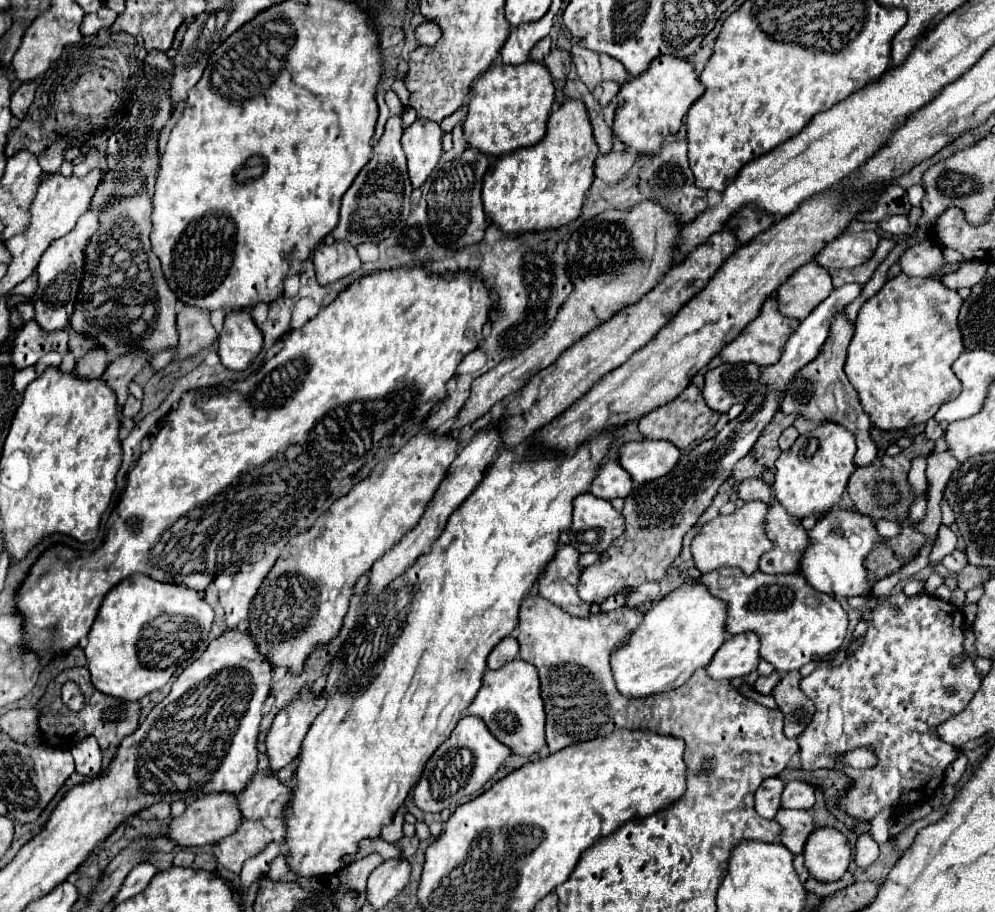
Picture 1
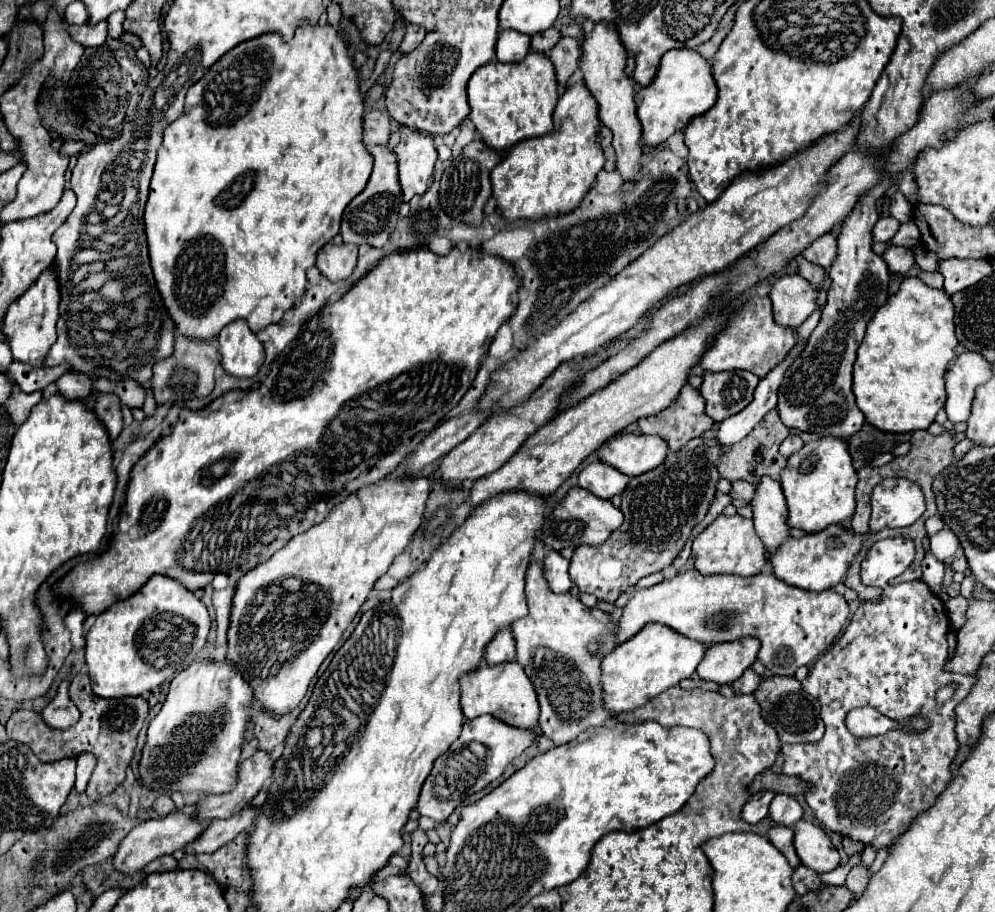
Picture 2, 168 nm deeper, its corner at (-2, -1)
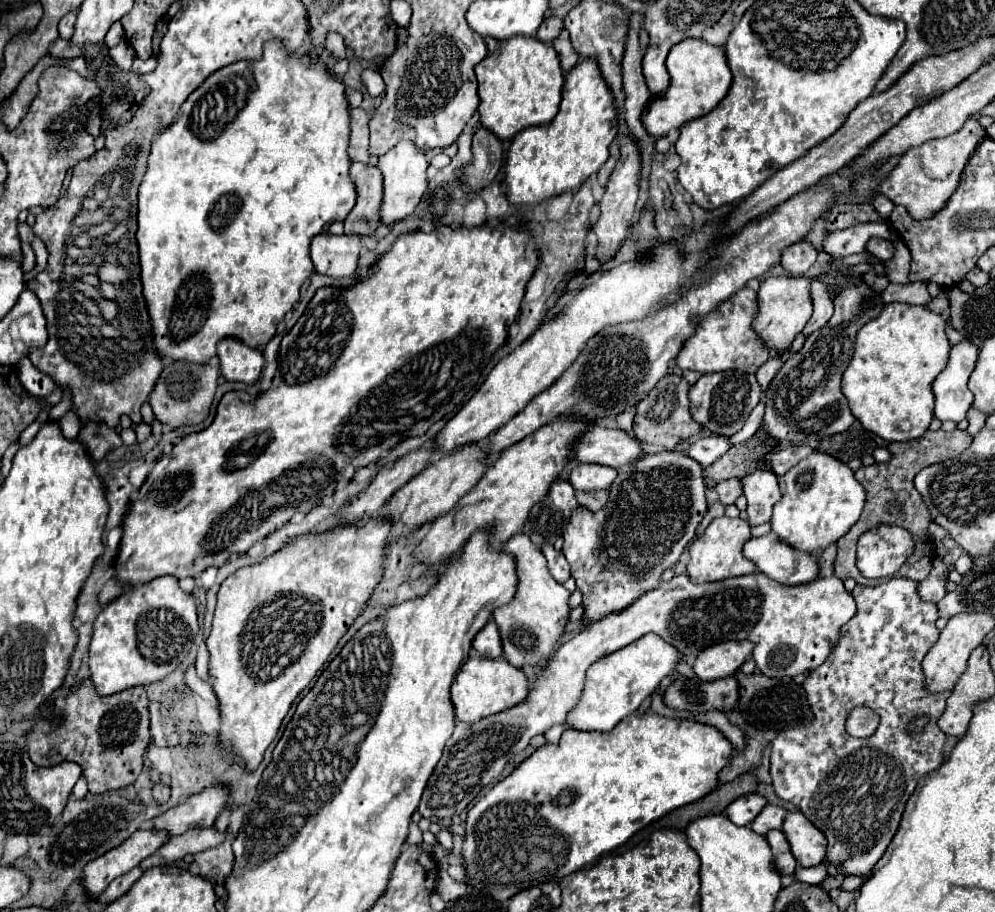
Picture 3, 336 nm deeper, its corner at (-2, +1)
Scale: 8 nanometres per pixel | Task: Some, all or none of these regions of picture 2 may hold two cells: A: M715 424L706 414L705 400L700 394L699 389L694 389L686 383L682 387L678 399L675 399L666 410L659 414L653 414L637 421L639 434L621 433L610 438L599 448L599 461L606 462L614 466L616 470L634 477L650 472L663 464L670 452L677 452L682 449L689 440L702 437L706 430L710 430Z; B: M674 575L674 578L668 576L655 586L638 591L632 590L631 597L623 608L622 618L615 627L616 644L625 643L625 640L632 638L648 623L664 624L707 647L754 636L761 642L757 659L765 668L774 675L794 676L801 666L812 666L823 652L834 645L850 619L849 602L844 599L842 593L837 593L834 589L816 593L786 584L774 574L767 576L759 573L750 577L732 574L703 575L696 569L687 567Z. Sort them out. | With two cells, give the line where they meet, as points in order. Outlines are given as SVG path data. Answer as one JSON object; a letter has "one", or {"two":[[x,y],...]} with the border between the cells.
{"A":{"two":[[639,433],[655,434],[661,437],[667,443],[670,451]]},"B":"one"}

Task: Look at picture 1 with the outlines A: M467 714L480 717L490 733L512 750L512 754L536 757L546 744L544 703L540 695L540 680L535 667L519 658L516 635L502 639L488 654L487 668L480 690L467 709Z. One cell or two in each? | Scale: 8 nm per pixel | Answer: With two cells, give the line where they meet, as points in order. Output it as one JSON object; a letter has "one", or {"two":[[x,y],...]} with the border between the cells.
{"A":{"two":[[518,658],[516,657],[498,668],[487,668]]}}

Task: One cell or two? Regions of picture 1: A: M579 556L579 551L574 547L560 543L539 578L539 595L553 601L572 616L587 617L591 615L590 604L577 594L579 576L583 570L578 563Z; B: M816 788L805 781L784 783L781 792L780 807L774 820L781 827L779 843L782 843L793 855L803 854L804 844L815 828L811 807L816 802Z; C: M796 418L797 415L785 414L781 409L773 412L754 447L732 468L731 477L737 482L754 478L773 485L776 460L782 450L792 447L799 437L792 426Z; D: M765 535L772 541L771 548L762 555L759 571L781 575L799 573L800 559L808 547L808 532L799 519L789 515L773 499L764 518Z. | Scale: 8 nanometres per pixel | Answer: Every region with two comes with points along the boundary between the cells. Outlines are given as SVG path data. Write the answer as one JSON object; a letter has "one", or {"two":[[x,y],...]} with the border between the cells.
{"A":"one","B":{"two":[[781,808],[796,809],[810,810]]},"C":{"two":[[791,426],[788,426],[779,435],[778,445],[781,450]]},"D":"one"}

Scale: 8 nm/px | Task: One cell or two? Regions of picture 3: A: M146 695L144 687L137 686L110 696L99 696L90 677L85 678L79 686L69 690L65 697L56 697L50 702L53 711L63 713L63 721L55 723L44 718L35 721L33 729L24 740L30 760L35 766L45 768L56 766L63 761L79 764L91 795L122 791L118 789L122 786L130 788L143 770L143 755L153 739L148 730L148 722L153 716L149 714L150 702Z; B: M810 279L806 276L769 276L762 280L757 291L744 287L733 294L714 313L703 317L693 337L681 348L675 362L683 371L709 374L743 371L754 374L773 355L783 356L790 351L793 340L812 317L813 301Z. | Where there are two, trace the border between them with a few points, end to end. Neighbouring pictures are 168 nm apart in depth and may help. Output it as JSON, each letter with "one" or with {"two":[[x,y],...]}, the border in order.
{"A":"one","B":{"two":[[757,291],[757,313],[753,317],[752,328],[761,340],[761,343],[772,355]]}}

